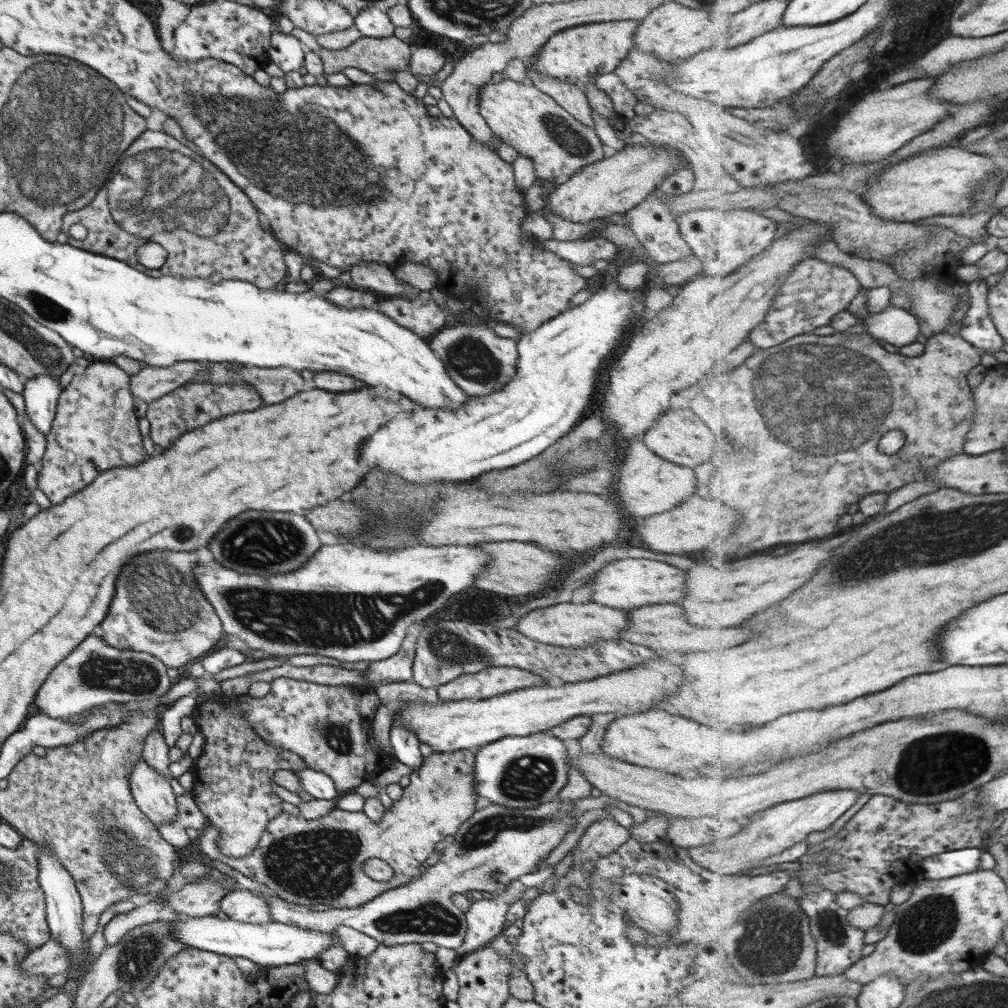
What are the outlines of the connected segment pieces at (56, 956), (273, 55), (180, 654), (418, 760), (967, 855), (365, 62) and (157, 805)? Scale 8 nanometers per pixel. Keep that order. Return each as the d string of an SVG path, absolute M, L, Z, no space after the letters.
M55 938L30 951L20 962L19 968L35 976L56 976L69 968L69 952Z
M274 31L271 34L269 59L286 74L298 75L303 71L306 48L293 35Z
M148 551L133 556L117 576L114 589L118 592L115 591L107 615L100 623L104 644L124 652L146 652L164 661L168 669L184 667L212 650L212 646L223 638L223 626L213 606L195 583L193 568L199 560L198 551Z
M396 722L389 733L395 758L414 770L420 768L424 757L420 753L421 742L418 735L411 734L411 730L404 728L400 722Z
M985 848L954 850L925 858L922 868L927 880L945 879L978 871Z
M395 35L384 38L362 36L358 40L355 40L350 46L342 48L342 50L322 48L318 51L318 55L324 66L323 72L326 74L338 73L344 68L352 66L352 68L359 68L368 74L378 77L386 70L405 70L411 61L412 50L413 47L410 43L400 40Z
M141 756L128 775L128 784L139 809L158 827L167 822L173 822L177 817L178 803L177 795L173 792L174 782L160 775L155 768L152 768Z

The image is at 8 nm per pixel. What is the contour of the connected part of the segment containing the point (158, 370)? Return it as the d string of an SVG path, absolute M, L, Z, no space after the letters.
M193 361L175 362L168 367L144 365L139 373L130 376L130 390L147 404L187 382L193 382L196 376L207 370L205 362Z

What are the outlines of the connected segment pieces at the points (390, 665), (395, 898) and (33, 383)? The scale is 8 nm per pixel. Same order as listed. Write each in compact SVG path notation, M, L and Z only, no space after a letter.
M406 634L398 653L387 660L374 662L367 670L360 671L366 678L366 688L375 690L381 685L411 681L416 642L417 637Z
M559 796L550 802L545 802L536 808L522 808L502 806L496 803L477 810L464 824L460 825L453 836L454 841L444 849L442 857L424 873L415 873L413 879L400 888L393 888L381 893L375 899L352 908L330 908L324 911L314 911L304 905L292 904L280 897L270 897L262 891L252 891L267 900L272 916L271 920L289 926L296 926L304 930L320 933L336 933L337 927L344 925L386 946L397 944L434 942L438 946L456 950L462 946L467 933L467 921L462 912L452 901L453 894L462 894L466 890L486 891L499 894L525 874L534 872L540 859L548 856L560 841L571 831L577 823L578 816L573 814L575 800L559 800Z
M49 374L31 378L25 383L23 397L27 416L31 423L48 437L52 421L57 413L61 388L59 379Z

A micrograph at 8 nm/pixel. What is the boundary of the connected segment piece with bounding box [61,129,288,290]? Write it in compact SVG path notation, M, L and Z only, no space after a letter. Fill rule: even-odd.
M146 129L121 154L110 179L94 196L92 203L66 214L61 231L68 236L68 243L76 248L124 261L153 277L204 278L211 282L246 280L258 288L273 290L288 273L284 260L286 248L270 230L264 230L258 224L258 213L248 196L206 157L193 152L164 131ZM74 224L87 227L87 239L75 240L70 236L69 227ZM148 241L157 242L167 250L167 259L162 266L164 272L150 272L138 262L137 250Z

